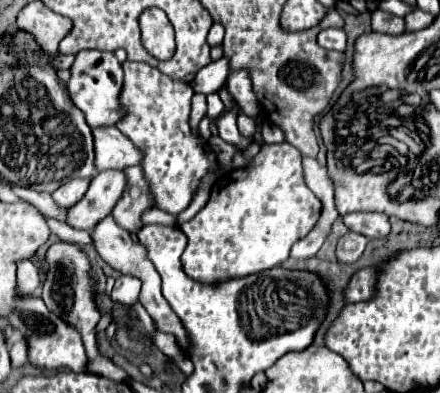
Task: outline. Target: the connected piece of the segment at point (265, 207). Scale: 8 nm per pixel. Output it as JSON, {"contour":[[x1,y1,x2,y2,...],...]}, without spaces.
{"contour":[[265,145,251,167,235,169,223,173,211,187,211,197,207,205,189,221,181,225,181,231,187,235,187,249,181,257,183,269,189,277,201,283,217,283,229,277,243,277,263,269,281,265,291,251,291,245,303,239,317,223,321,213,321,201,305,185,301,169,301,153,289,145]]}

